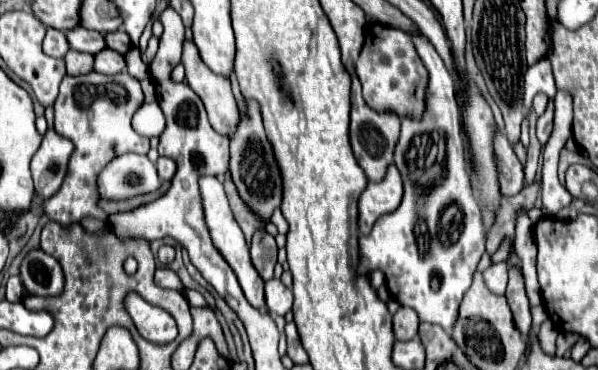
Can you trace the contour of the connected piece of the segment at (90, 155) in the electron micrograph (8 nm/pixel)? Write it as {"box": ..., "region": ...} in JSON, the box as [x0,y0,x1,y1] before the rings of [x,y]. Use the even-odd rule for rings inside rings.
{"box":[45,72,149,224],"region":[[[91,72],[87,76],[65,76],[55,102],[55,130],[59,136],[69,138],[75,152],[69,158],[65,180],[55,196],[45,202],[45,214],[59,224],[79,222],[83,216],[107,218],[103,210],[97,208],[95,200],[95,174],[123,152],[147,154],[149,138],[139,136],[131,128],[131,116],[135,108],[143,102],[143,90],[139,80],[127,72],[119,76],[101,76]]]}

